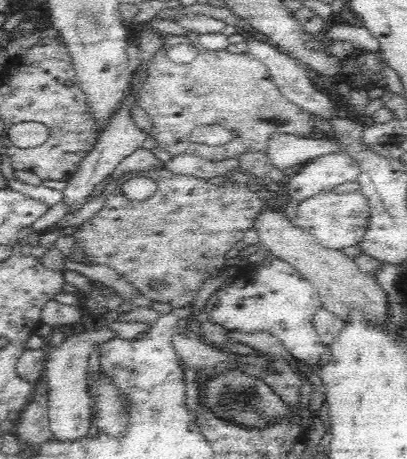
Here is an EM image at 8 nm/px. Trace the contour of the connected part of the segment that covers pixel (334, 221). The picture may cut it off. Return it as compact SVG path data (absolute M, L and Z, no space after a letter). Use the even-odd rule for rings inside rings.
M330 192L305 199L296 208L293 222L312 234L317 242L328 249L343 250L362 241L369 224L369 201L361 192Z

